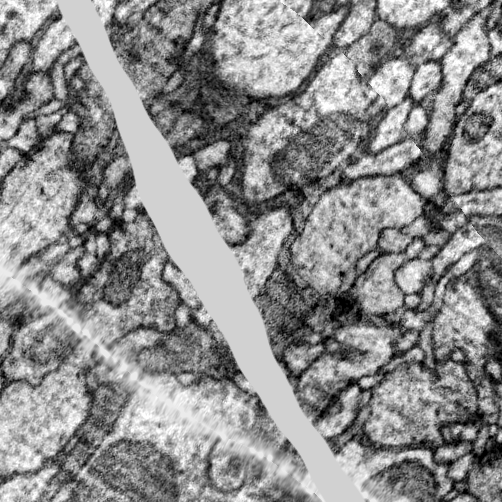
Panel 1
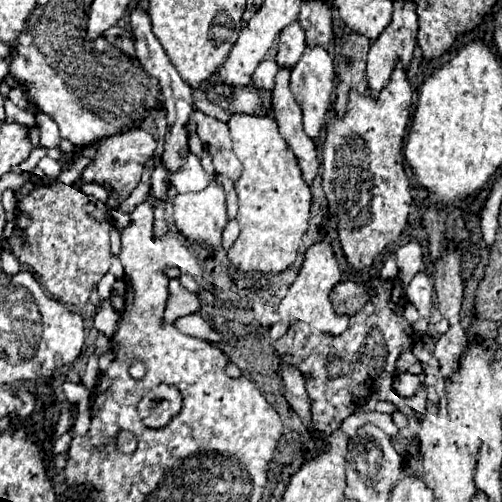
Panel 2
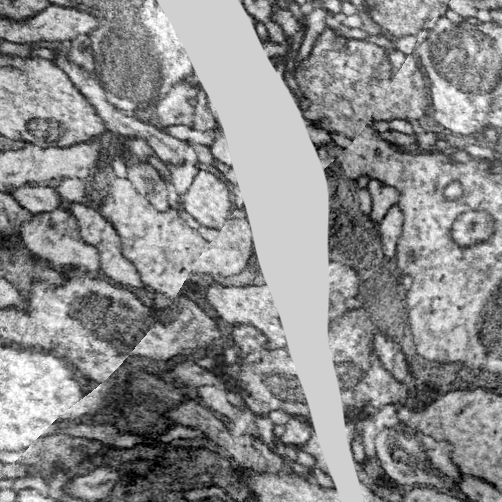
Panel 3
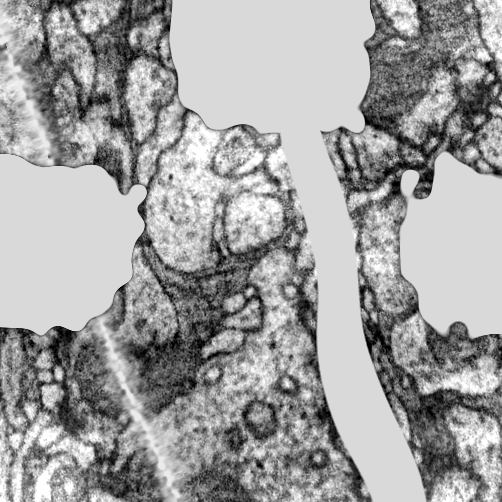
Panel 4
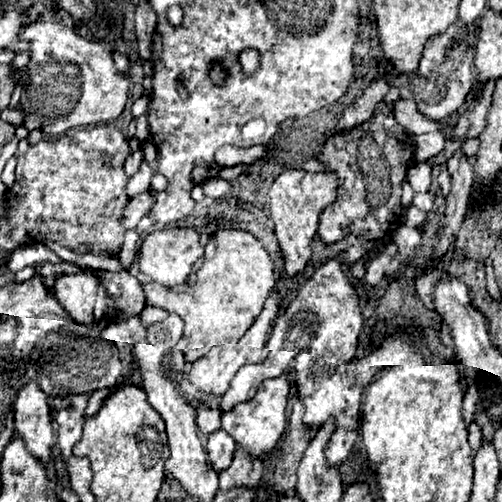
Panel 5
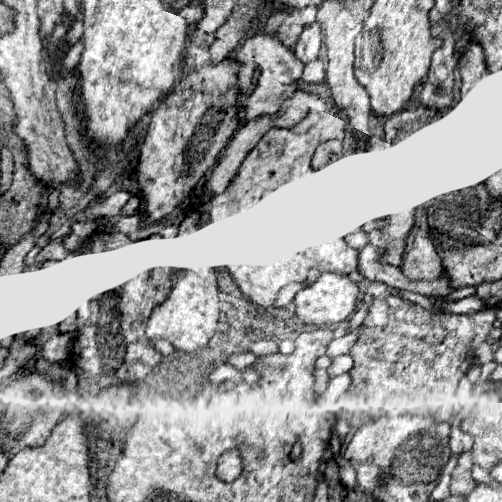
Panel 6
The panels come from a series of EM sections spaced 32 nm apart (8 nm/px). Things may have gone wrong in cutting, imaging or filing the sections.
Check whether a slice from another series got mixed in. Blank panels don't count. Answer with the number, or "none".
none

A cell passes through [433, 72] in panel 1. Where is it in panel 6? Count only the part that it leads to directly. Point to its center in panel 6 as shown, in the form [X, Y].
[309, 43]

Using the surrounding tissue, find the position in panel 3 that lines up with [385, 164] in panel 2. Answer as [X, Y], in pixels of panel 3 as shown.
[73, 342]

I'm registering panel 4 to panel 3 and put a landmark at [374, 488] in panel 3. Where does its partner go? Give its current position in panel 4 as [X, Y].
[15, 473]

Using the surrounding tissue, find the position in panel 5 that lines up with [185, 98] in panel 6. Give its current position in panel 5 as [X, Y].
[355, 375]

